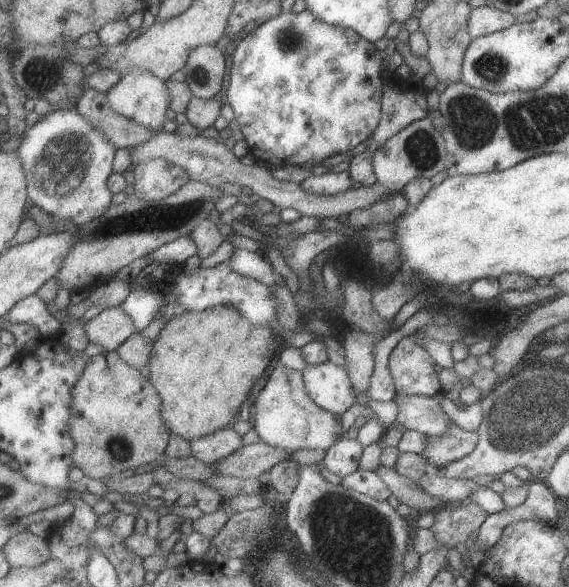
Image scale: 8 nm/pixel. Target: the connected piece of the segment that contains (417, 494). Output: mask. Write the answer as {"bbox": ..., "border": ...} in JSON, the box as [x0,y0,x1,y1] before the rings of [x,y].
{"bbox":[375,465,446,512],"border":[[[382,465],[375,470],[378,477],[386,485],[399,502],[400,505],[408,509],[418,510],[420,512],[440,509],[446,502],[440,502],[438,499],[426,496],[414,480],[400,476],[394,468],[384,468]]]}

